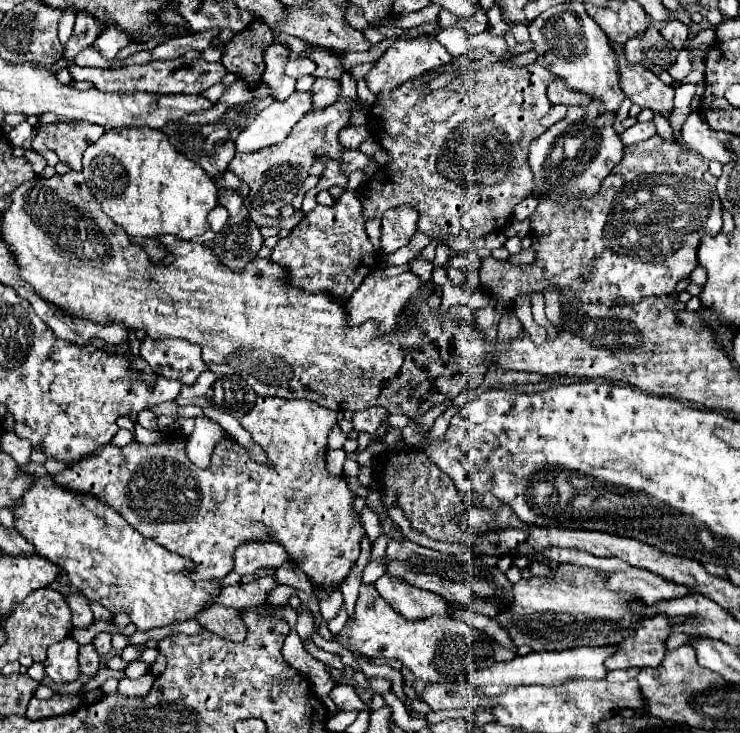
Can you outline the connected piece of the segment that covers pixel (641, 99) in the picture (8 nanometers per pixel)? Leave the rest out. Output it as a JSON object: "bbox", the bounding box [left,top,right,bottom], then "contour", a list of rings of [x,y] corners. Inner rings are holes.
{"bbox":[610,43,674,117],"contour":[[[610,43],[618,61],[618,73],[620,73],[620,89],[640,107],[648,107],[652,111],[664,113],[666,117],[672,111],[672,97],[674,89],[670,85],[664,85],[650,69],[644,65],[632,65],[626,59],[624,45]]]}

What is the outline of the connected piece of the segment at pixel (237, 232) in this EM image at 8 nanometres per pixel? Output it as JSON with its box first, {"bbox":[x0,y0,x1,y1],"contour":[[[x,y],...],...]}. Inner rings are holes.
{"bbox":[214,191,264,269],"contour":[[[220,191],[220,205],[230,211],[230,219],[226,227],[216,233],[214,253],[230,269],[242,269],[248,261],[252,261],[252,257],[256,257],[258,249],[264,245],[262,235],[256,227],[246,229],[244,223],[250,223],[246,221],[248,209],[244,207],[244,201],[242,197],[238,197],[238,193]]]}

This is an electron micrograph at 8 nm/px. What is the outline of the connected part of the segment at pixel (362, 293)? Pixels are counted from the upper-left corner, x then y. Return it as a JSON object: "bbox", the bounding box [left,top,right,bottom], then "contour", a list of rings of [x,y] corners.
{"bbox":[348,267,422,333],"contour":[[[378,267],[366,281],[364,285],[360,285],[360,289],[350,297],[348,303],[348,313],[350,313],[350,325],[360,325],[366,319],[376,319],[380,323],[380,333],[388,333],[392,331],[392,325],[396,325],[396,317],[400,313],[400,309],[404,307],[404,303],[418,293],[422,287],[420,277],[414,275],[412,271],[404,271],[400,275],[392,275],[388,277],[384,273],[382,267]]]}

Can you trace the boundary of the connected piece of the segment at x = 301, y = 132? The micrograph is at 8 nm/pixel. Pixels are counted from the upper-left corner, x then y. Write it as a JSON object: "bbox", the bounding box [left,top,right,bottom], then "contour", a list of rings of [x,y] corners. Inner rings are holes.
{"bbox":[228,99,366,217],"contour":[[[338,99],[334,105],[328,105],[326,109],[310,111],[304,119],[300,119],[300,127],[292,129],[292,133],[280,145],[270,145],[268,149],[258,149],[256,153],[236,153],[228,169],[250,185],[248,201],[252,203],[252,207],[262,215],[278,217],[280,209],[298,195],[302,179],[308,175],[318,155],[328,155],[340,165],[344,147],[338,141],[338,131],[350,121],[352,109],[364,107],[366,105],[358,99]]]}

